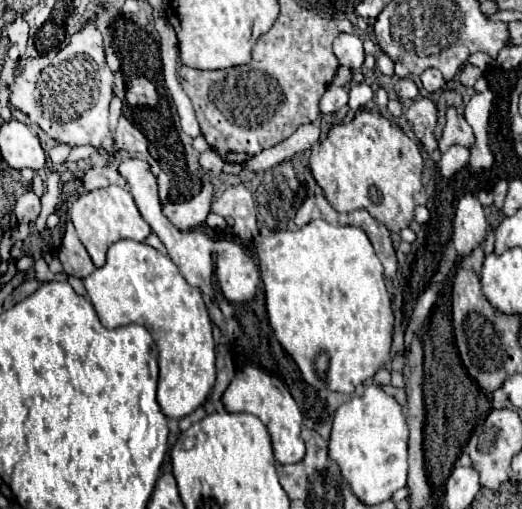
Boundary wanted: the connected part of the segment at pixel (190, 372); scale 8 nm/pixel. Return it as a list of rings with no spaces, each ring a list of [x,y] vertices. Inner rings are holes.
[[[117,241],[107,251],[107,263],[99,269],[95,269],[89,277],[81,279],[93,307],[99,315],[99,321],[113,329],[129,323],[137,323],[149,329],[157,343],[159,351],[159,385],[157,385],[157,403],[161,411],[169,419],[181,419],[189,413],[193,413],[197,407],[201,407],[215,383],[215,341],[213,341],[213,327],[207,313],[207,307],[203,303],[201,291],[197,287],[191,287],[177,265],[171,261],[169,255],[163,255],[161,251],[149,247],[147,243],[139,241]]]

